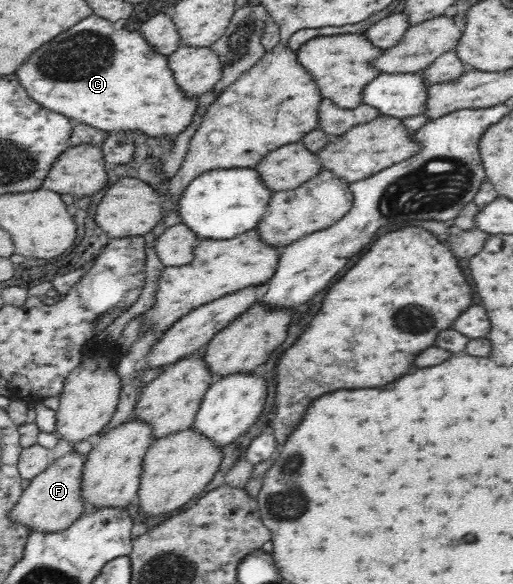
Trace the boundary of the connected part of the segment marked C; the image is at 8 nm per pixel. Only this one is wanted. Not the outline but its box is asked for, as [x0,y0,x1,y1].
[16,16,199,138]

